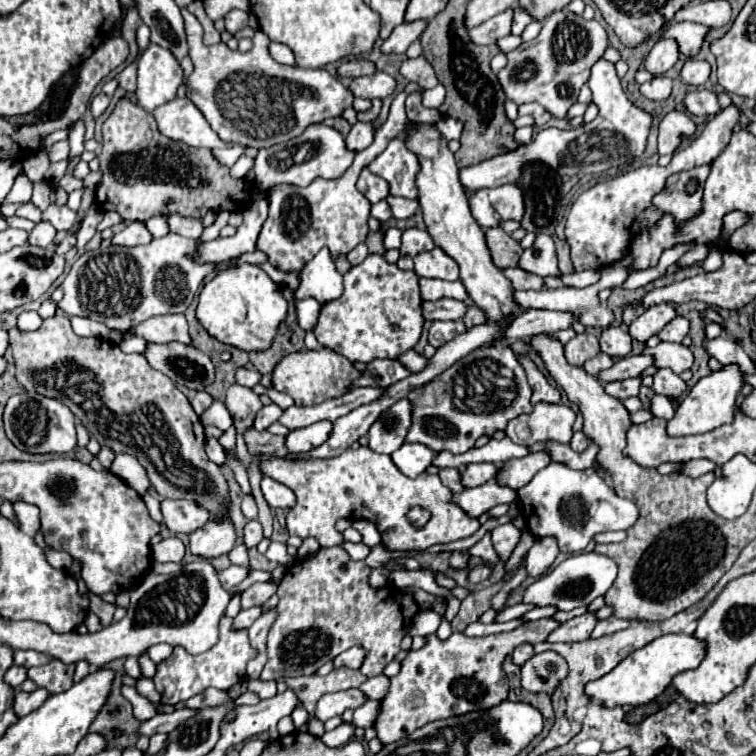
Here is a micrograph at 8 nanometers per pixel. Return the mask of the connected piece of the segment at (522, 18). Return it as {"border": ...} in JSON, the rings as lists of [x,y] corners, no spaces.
{"border":[[[515,8],[515,18],[513,18],[513,28],[511,28],[511,34],[515,36],[521,36],[525,26],[531,22],[531,16],[529,14],[523,14],[523,10]]]}

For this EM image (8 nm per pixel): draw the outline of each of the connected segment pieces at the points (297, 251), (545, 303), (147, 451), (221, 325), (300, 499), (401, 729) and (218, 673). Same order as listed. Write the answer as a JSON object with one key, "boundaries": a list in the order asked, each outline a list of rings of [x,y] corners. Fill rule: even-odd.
{"boundaries":[[[[409,82],[407,88],[397,94],[391,102],[391,110],[387,122],[375,132],[375,140],[369,148],[355,154],[351,168],[337,180],[323,180],[317,178],[309,186],[275,186],[269,194],[269,216],[259,232],[257,250],[265,252],[269,264],[281,272],[299,272],[303,266],[321,250],[329,248],[331,258],[337,260],[339,256],[347,256],[359,242],[365,242],[369,226],[369,210],[371,202],[363,194],[359,194],[355,182],[363,166],[373,162],[395,136],[403,136],[411,130],[413,122],[405,116],[405,98],[413,92],[421,92],[417,82]]],[[[621,268],[621,270],[605,270],[605,274],[601,274],[601,280],[595,284],[595,286],[587,286],[587,288],[561,288],[561,290],[527,290],[527,292],[515,292],[515,302],[521,306],[521,308],[545,308],[545,310],[569,310],[569,312],[575,312],[577,314],[577,320],[585,326],[599,326],[599,328],[607,328],[613,324],[615,316],[613,312],[603,306],[597,298],[597,292],[603,288],[603,286],[619,286],[623,284],[627,278],[627,270]]],[[[61,312],[55,318],[43,320],[41,328],[33,332],[11,328],[9,340],[15,356],[15,378],[25,386],[27,392],[37,392],[63,402],[99,440],[99,444],[109,446],[113,452],[133,454],[147,470],[151,486],[163,498],[195,500],[211,510],[211,518],[221,518],[227,508],[227,482],[221,474],[221,468],[205,454],[203,424],[193,412],[185,394],[173,384],[171,378],[153,370],[143,354],[123,354],[115,342],[75,336],[67,316]],[[93,380],[99,386],[97,400],[93,400]]],[[[243,264],[233,270],[219,270],[203,286],[197,318],[215,340],[245,352],[263,352],[271,348],[281,322],[287,318],[287,300],[281,288],[259,266]]],[[[359,446],[355,450],[347,448],[337,458],[315,460],[315,462],[283,462],[283,458],[261,458],[259,468],[265,472],[265,476],[289,486],[297,496],[297,504],[287,514],[287,530],[289,530],[289,534],[295,534],[295,536],[301,536],[301,538],[313,536],[321,546],[337,546],[339,544],[339,530],[335,528],[335,522],[339,518],[347,518],[347,520],[365,518],[365,520],[373,522],[381,534],[385,532],[383,542],[393,550],[425,550],[425,548],[429,548],[433,544],[455,542],[455,540],[461,540],[461,538],[467,538],[467,536],[475,534],[479,530],[479,526],[481,526],[477,518],[471,518],[465,510],[461,510],[453,502],[451,490],[447,490],[441,484],[437,474],[423,472],[417,478],[407,478],[397,470],[397,466],[393,464],[391,456],[373,452],[367,446]],[[415,506],[419,506],[419,508],[423,508],[423,510],[427,510],[431,514],[429,520],[423,526],[415,526],[407,518],[407,512],[411,508],[415,508]]],[[[541,618],[535,622],[525,622],[523,626],[511,630],[511,632],[501,632],[501,634],[491,634],[483,638],[469,638],[463,632],[453,632],[445,642],[439,640],[435,634],[427,636],[427,644],[421,650],[411,650],[407,658],[401,662],[401,672],[391,678],[389,694],[381,702],[381,712],[375,722],[377,738],[383,744],[397,742],[411,734],[415,728],[425,726],[427,722],[439,720],[439,718],[449,718],[449,716],[459,716],[467,714],[471,710],[487,710],[487,706],[495,706],[495,702],[501,702],[507,698],[509,686],[507,686],[507,676],[503,672],[503,660],[507,654],[511,654],[519,644],[529,642],[543,642],[547,636],[559,626],[557,620],[553,618]]],[[[223,616],[221,624],[219,624],[219,632],[221,632],[219,642],[211,650],[193,656],[187,650],[183,650],[181,646],[175,646],[173,654],[157,664],[153,682],[155,682],[155,690],[161,694],[161,704],[185,702],[209,686],[229,690],[231,686],[245,680],[245,666],[251,658],[257,656],[257,650],[249,642],[247,630],[235,630],[233,618]]]]}

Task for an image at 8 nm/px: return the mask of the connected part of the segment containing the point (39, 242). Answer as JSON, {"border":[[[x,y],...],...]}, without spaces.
{"border":[[[39,222],[39,224],[31,230],[31,234],[29,234],[29,244],[47,248],[47,246],[53,244],[55,234],[57,234],[57,230],[55,230],[49,222]]]}

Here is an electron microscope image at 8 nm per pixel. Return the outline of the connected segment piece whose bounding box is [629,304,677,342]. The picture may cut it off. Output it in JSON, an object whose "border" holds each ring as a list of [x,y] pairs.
{"border":[[[663,304],[663,306],[651,306],[651,310],[645,310],[631,326],[629,326],[629,334],[639,340],[645,342],[649,336],[655,336],[667,322],[671,322],[677,316],[675,308],[671,304]]]}

